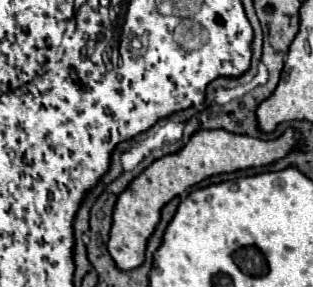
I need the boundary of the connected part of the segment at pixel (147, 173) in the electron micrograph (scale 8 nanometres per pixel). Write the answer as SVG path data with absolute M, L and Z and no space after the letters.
M224 129L196 131L180 151L156 159L138 177L134 177L134 181L118 195L114 213L112 213L110 239L106 245L116 267L122 271L128 271L128 269L138 267L144 261L146 241L160 219L162 205L168 203L172 197L176 197L178 193L186 191L188 187L200 183L202 179L210 175L230 173L230 171L238 171L246 167L260 167L260 165L278 161L294 145L296 145L294 131L286 131L278 139L270 139L270 141L254 139L248 135L236 135Z

